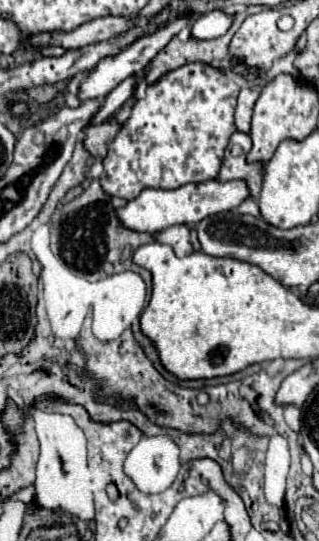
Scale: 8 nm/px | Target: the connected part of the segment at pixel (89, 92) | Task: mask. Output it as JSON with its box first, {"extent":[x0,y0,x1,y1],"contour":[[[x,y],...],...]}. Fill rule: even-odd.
{"extent":[78,19,188,101],"contour":[[[176,19],[172,21],[172,25],[164,25],[164,29],[160,29],[160,33],[154,33],[152,37],[142,37],[140,41],[134,41],[128,49],[124,49],[124,53],[118,53],[116,57],[108,57],[104,61],[100,61],[94,69],[94,73],[90,77],[86,77],[84,81],[80,81],[80,87],[78,87],[78,97],[84,101],[84,99],[92,99],[92,97],[98,97],[98,95],[108,95],[120,81],[124,81],[126,77],[130,75],[136,75],[140,73],[152,59],[154,55],[166,47],[166,43],[188,23],[188,19]]]}

